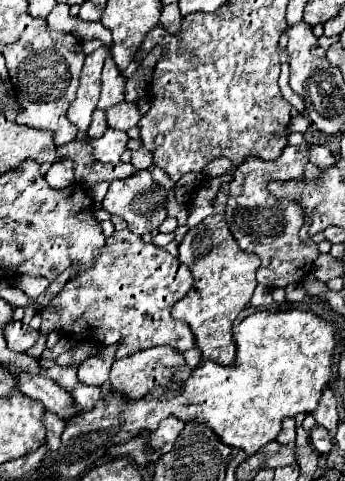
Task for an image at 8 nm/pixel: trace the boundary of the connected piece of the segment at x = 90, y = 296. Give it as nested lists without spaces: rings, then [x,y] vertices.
[[[128,229],[114,231],[100,251],[92,269],[70,279],[60,295],[40,311],[40,335],[66,333],[80,343],[116,345],[116,359],[168,345],[178,353],[194,347],[192,331],[186,323],[172,319],[172,305],[194,285],[192,273],[174,255],[154,243],[144,243]]]

